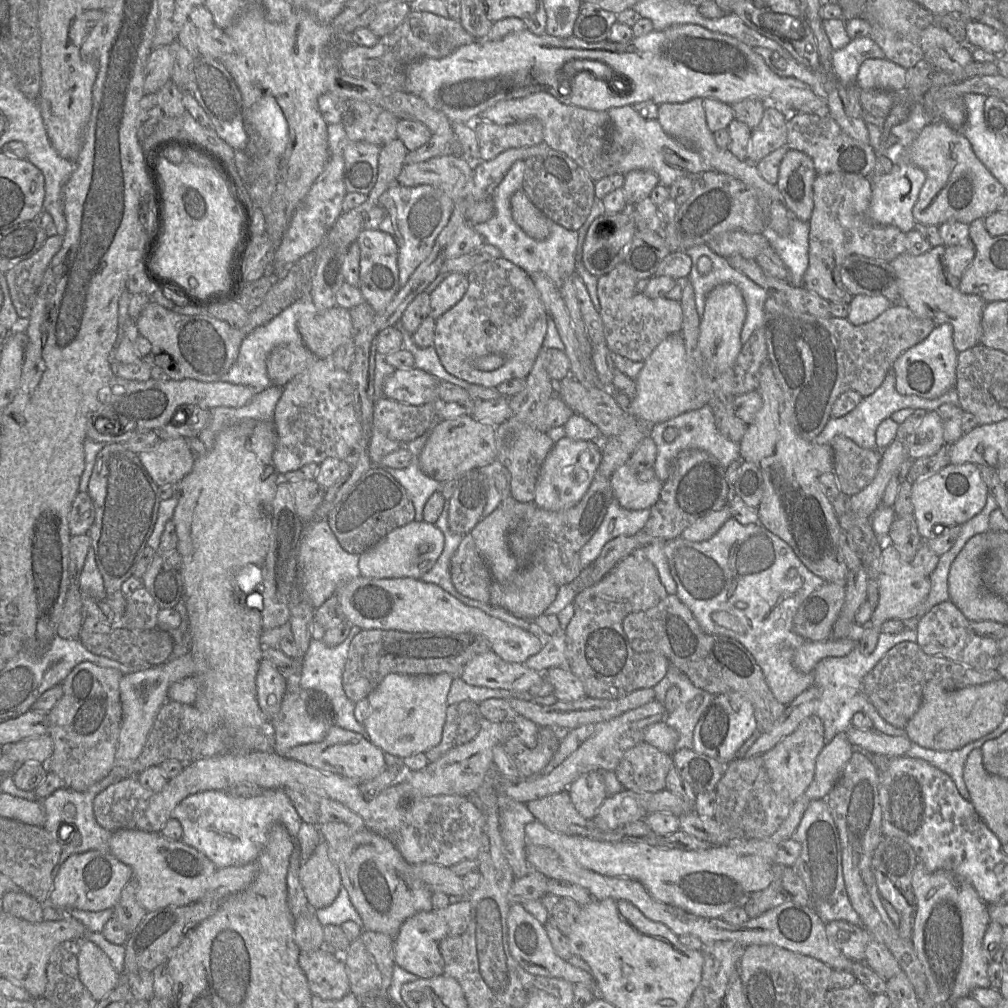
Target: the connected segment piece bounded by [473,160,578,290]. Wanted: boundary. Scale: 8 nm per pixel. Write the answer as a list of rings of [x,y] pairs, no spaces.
[[[525,160],[516,161],[489,195],[494,206],[494,215],[486,222],[474,224],[473,228],[483,237],[485,243],[497,247],[504,259],[519,266],[528,274],[543,273],[560,290],[564,280],[576,271],[575,251],[578,244],[578,232],[568,230],[553,222],[549,236],[545,240],[537,241],[529,237],[516,224],[511,213],[511,197],[515,192],[522,190],[524,173]]]

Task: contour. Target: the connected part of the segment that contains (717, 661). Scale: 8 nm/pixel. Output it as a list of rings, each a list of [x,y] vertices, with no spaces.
[[[668,594],[658,605],[623,620],[623,630],[636,652],[658,652],[681,670],[698,688],[713,695],[739,693],[752,703],[758,733],[769,731],[786,706],[769,689],[761,668],[750,652],[738,641],[705,633],[691,610],[677,595]]]

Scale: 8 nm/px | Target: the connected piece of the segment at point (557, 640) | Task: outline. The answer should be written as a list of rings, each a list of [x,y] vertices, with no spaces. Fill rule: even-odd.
[[[564,630],[545,637],[544,646],[524,663],[530,669],[545,673],[553,667],[568,668],[566,656],[566,635]]]

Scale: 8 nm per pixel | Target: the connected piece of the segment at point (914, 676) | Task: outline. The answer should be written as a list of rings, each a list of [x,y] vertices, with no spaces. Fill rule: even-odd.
[[[904,641],[888,650],[864,677],[862,691],[882,719],[896,728],[904,729],[921,705],[927,682],[937,683],[946,690],[957,690],[999,679],[1002,677],[997,669],[976,670],[944,657],[927,655],[916,642]]]

